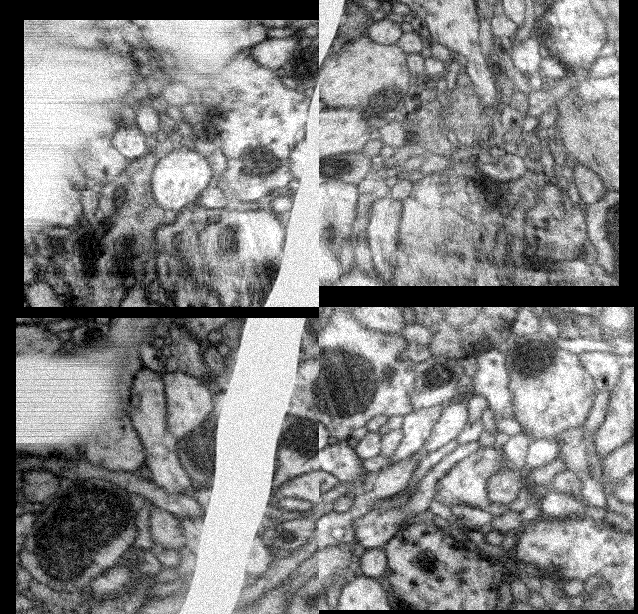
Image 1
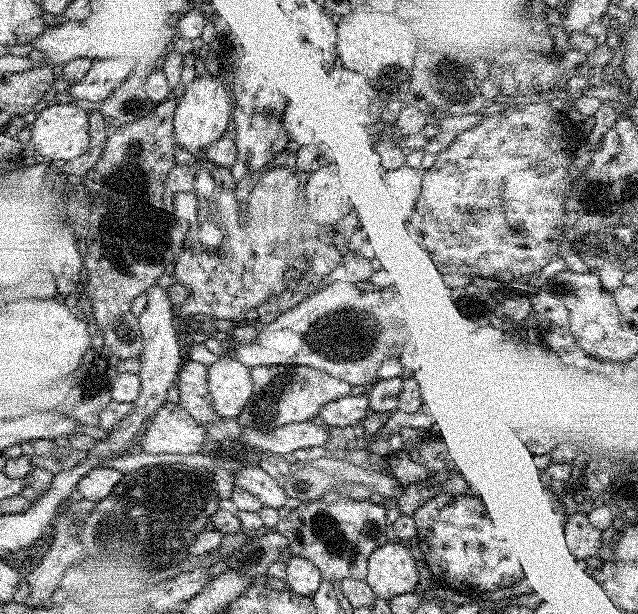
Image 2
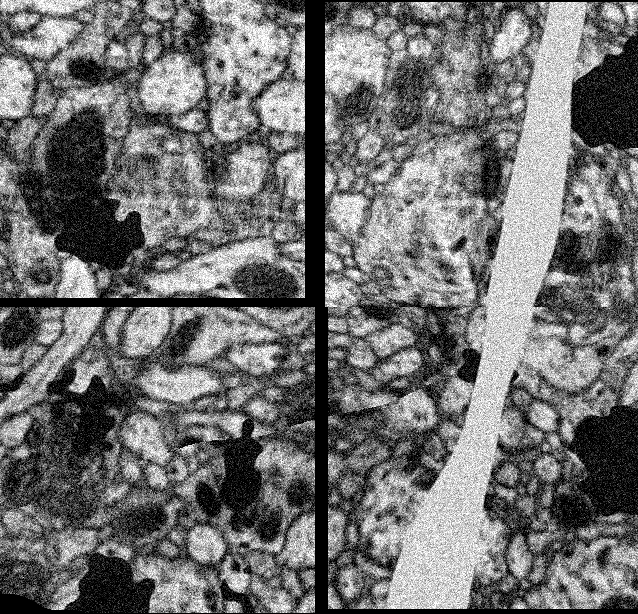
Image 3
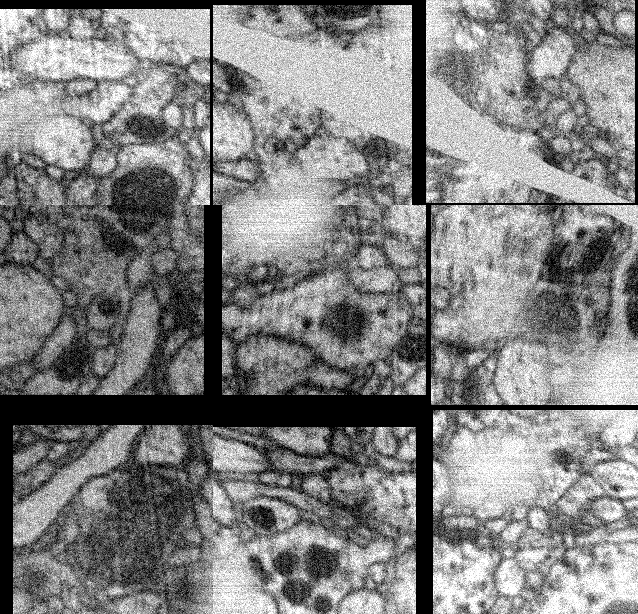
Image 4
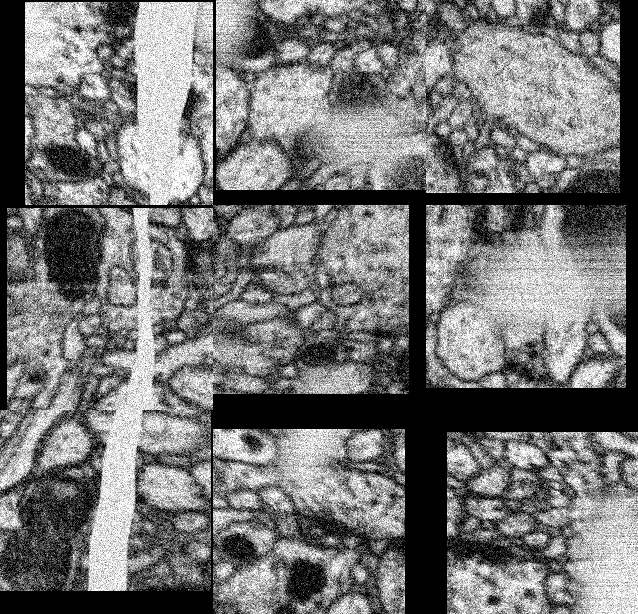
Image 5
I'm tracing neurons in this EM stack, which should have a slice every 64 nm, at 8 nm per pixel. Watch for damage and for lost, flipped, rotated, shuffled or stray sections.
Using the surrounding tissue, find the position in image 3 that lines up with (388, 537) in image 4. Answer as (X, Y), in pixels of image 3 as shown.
(377, 444)

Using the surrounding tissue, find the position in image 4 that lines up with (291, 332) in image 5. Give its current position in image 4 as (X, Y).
(395, 316)

